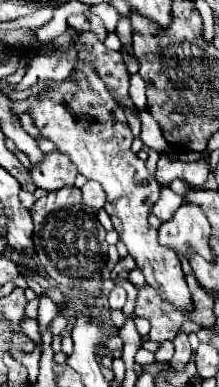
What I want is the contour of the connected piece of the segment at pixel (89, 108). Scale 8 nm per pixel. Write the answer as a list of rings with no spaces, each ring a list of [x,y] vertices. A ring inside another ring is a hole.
[[[80,61],[74,69],[74,81],[54,83],[42,91],[40,107],[32,107],[28,113],[42,135],[58,145],[60,153],[70,155],[70,161],[78,167],[86,179],[98,181],[106,191],[104,209],[112,217],[114,229],[128,247],[136,265],[142,269],[146,283],[158,289],[158,293],[172,305],[188,311],[190,291],[184,281],[184,273],[178,257],[170,247],[158,243],[158,231],[148,223],[148,213],[160,197],[160,185],[150,175],[146,161],[132,151],[132,131],[124,117],[124,111],[110,97],[104,81],[94,73],[92,67]]]

